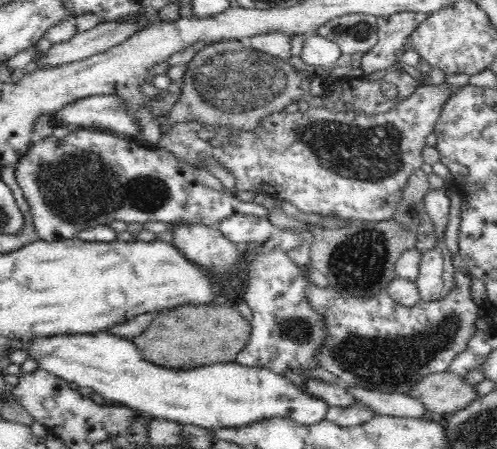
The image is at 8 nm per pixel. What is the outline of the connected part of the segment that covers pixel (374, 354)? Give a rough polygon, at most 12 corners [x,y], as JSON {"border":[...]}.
{"border":[[471,273],[405,307],[309,285],[336,383],[407,394],[477,332]]}

